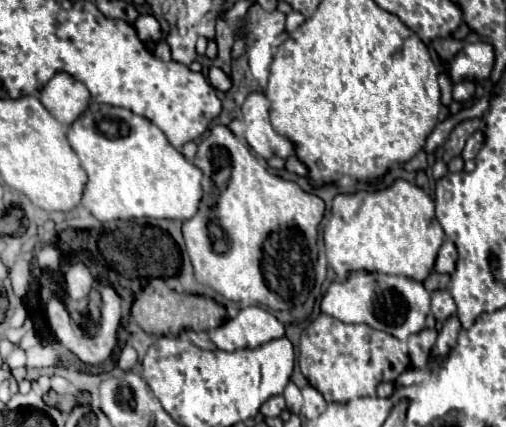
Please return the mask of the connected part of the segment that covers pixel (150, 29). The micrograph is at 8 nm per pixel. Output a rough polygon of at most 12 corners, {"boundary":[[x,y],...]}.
{"boundary":[[153,16],[135,22],[139,38],[155,50],[163,38],[159,22]]}

